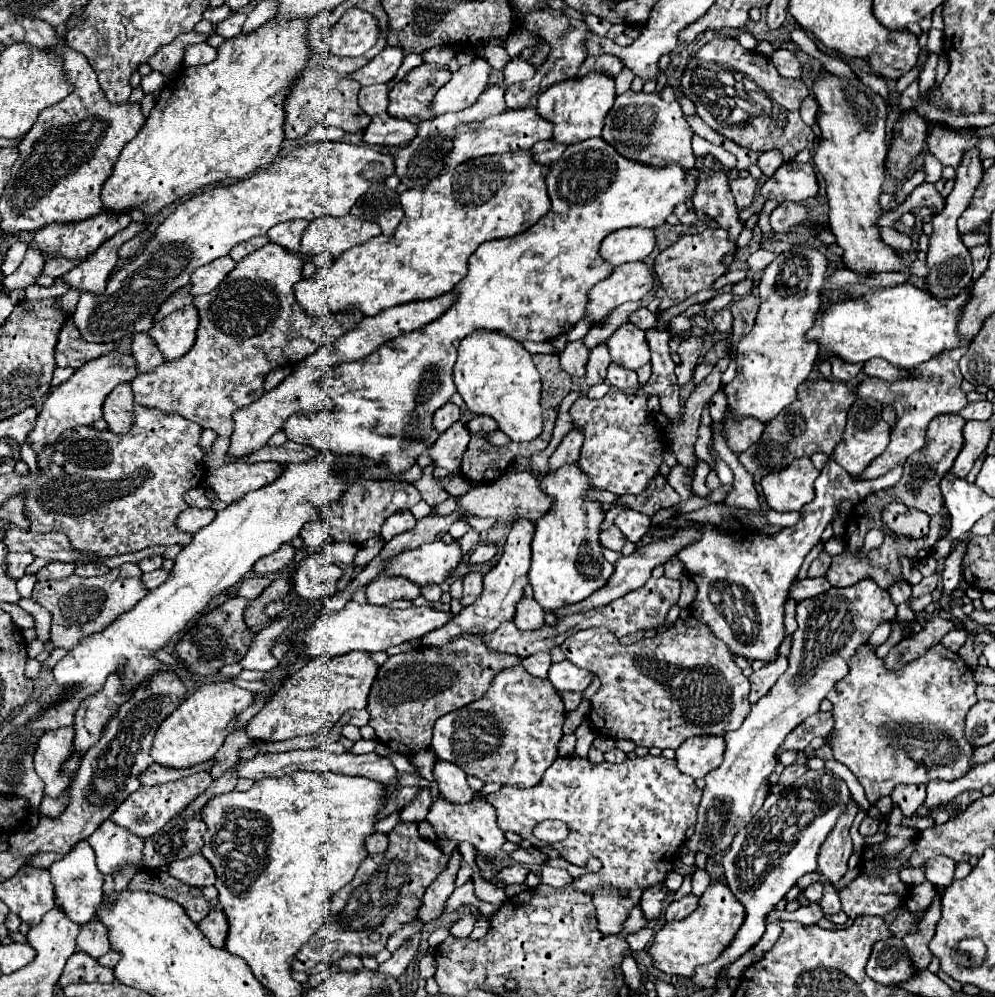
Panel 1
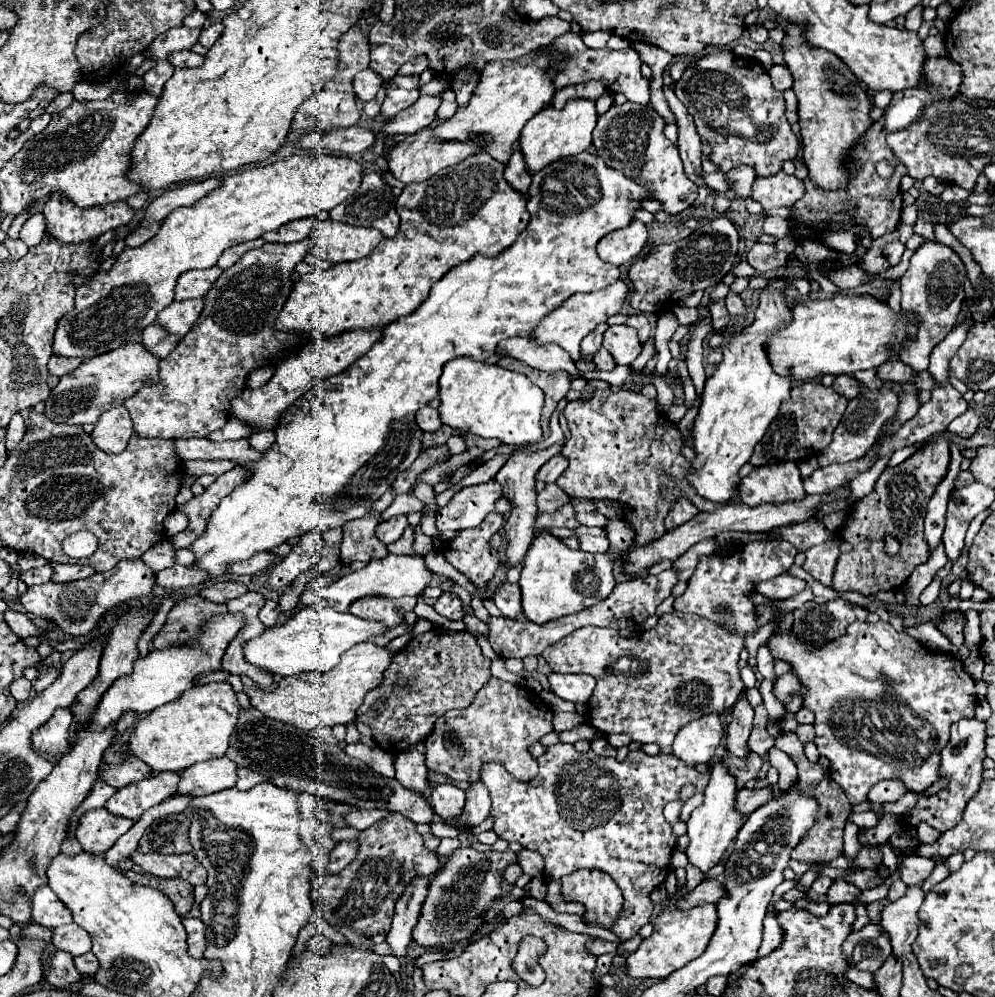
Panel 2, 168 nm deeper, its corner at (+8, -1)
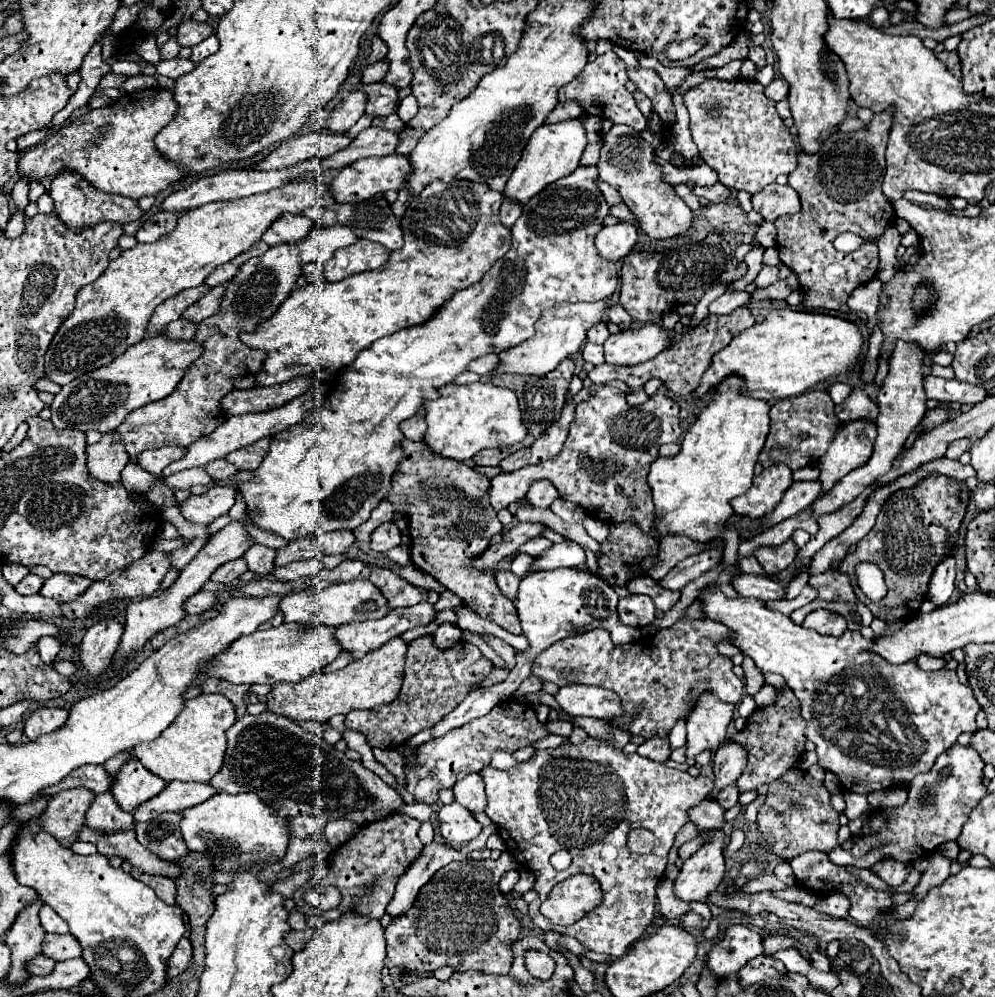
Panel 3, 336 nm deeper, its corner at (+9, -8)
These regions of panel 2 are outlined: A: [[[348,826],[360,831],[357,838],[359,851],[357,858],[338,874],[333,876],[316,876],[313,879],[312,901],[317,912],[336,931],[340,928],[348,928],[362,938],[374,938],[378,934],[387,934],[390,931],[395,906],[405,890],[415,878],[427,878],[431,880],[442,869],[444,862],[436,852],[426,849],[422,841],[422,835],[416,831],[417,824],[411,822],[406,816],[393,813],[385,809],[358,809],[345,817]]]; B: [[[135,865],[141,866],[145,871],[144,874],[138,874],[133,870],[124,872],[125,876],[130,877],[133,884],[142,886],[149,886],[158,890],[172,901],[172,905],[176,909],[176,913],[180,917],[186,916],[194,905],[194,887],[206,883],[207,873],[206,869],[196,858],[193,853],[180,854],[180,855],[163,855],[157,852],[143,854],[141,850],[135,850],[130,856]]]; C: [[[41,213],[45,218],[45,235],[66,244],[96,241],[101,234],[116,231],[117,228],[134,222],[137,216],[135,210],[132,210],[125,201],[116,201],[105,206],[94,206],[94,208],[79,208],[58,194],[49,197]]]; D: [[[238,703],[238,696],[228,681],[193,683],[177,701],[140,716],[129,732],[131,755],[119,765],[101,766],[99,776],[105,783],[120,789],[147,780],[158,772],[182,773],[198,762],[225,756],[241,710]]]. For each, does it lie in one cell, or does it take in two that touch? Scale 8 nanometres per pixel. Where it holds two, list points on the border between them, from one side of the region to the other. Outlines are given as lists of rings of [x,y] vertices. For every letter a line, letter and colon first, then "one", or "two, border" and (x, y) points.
A: two, border (393, 813), (376, 823), (360, 831)
B: two, border (145, 873), (152, 873), (159, 877), (181, 877), (194, 886)
C: one
D: two, border (131, 755), (139, 757), (155, 772)

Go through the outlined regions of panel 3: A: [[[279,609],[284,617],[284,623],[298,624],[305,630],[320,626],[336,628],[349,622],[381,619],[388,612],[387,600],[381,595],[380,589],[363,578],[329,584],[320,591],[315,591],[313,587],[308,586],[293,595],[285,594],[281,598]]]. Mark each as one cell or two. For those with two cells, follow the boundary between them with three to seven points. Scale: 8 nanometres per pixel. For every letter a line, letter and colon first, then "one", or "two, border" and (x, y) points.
A: one

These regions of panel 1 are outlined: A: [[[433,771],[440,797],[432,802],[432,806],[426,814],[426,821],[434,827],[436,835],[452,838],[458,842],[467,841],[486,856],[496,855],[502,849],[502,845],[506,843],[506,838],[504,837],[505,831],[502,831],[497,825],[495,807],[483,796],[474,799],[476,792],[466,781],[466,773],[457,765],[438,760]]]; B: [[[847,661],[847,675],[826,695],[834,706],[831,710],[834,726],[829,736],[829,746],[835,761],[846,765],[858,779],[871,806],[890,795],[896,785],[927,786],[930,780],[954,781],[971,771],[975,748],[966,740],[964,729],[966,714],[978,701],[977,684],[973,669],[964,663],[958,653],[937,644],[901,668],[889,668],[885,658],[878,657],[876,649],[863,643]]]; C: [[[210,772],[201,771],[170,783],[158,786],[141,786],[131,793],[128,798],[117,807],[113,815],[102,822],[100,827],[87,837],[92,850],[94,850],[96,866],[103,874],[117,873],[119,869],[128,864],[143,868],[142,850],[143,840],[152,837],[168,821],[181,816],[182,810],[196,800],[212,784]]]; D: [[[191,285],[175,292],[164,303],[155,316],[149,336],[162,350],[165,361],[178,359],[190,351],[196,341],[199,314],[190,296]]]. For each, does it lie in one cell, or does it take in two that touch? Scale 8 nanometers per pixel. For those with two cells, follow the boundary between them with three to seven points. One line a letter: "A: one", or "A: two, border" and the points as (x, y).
A: two, border (440, 797), (450, 803), (464, 803), (474, 799)
B: one
C: two, border (108, 818), (127, 828), (142, 840)
D: two, border (192, 304), (185, 304), (155, 321)

